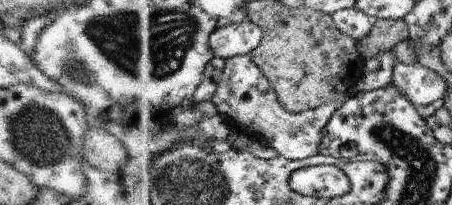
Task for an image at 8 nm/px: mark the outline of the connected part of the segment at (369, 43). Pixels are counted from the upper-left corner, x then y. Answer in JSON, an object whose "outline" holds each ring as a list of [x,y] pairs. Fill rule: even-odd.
{"outline":[[[404,19],[379,21],[368,37],[359,40],[358,45],[366,61],[383,51],[394,50],[400,41],[409,38],[409,28]]]}

